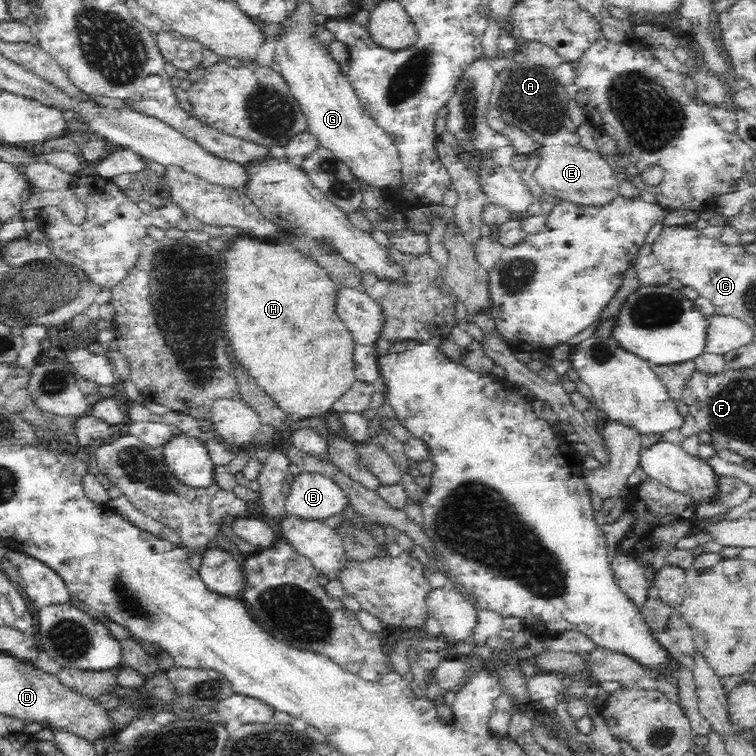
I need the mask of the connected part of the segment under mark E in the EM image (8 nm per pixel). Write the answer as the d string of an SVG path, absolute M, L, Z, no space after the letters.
M567 145L541 146L537 152L540 164L532 179L538 182L544 193L580 206L604 206L619 196L622 176L614 175L614 170L602 159L599 152Z

